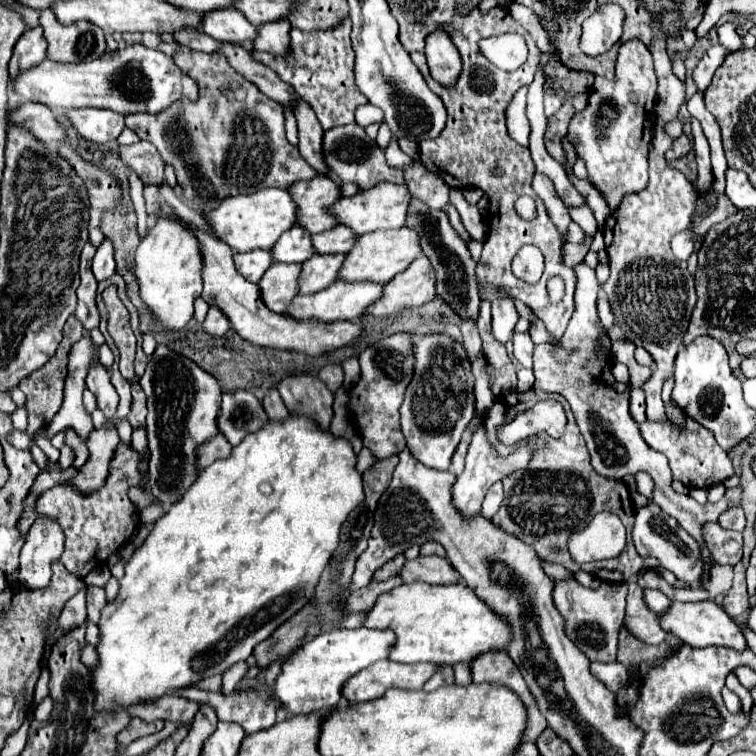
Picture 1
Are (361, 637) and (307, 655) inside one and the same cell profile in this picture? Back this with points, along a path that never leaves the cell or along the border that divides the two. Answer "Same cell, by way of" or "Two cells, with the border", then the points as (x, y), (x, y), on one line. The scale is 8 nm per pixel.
Same cell, by way of (317, 652)

